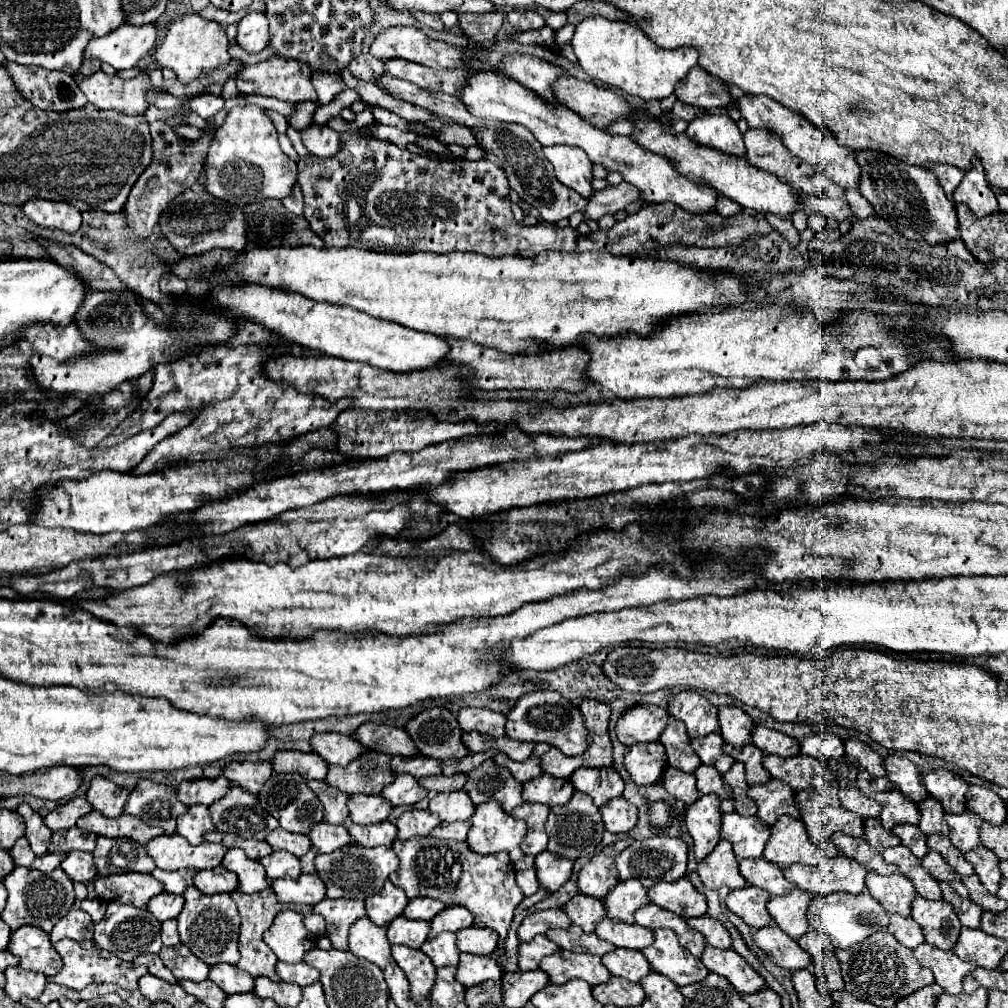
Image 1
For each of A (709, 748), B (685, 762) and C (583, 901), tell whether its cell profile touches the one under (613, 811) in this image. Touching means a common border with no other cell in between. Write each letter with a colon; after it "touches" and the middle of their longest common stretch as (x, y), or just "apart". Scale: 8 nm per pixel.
A: apart
B: apart
C: apart

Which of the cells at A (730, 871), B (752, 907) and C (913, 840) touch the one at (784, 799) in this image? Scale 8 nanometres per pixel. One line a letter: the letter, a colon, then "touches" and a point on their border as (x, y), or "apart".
A: apart
B: apart
C: apart

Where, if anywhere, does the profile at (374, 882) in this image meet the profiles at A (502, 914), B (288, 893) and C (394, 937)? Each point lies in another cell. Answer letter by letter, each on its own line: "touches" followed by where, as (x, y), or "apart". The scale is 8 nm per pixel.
A: touches (398, 859)
B: touches (323, 883)
C: apart

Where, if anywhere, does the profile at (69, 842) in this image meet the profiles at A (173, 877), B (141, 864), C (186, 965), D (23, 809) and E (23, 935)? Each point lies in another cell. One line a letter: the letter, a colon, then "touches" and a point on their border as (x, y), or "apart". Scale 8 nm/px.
A: apart
B: touches (94, 844)
C: apart
D: touches (49, 841)
E: apart

